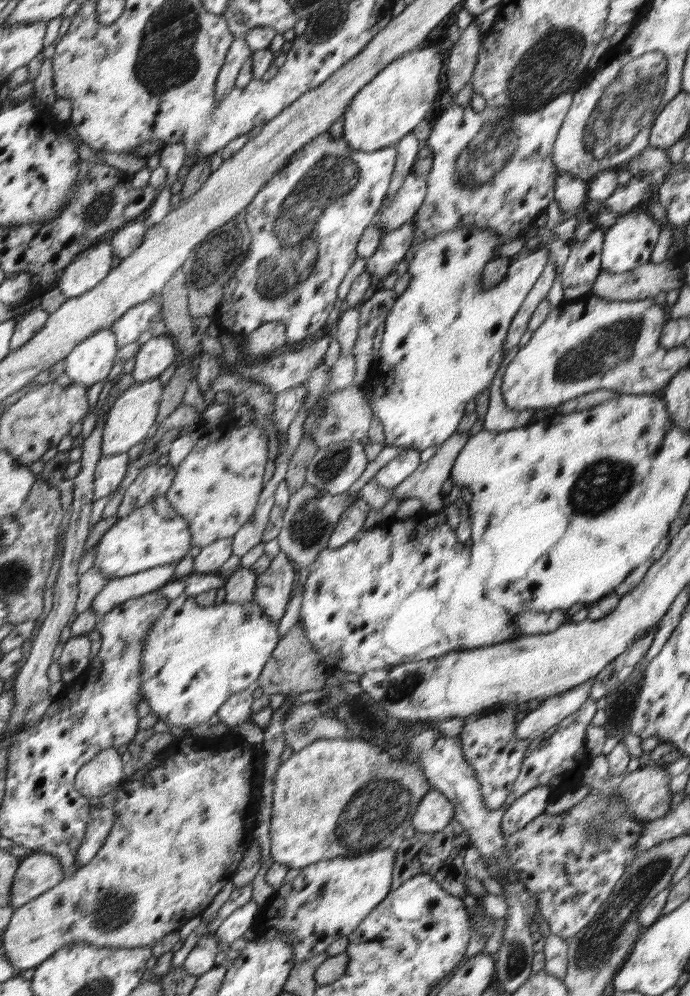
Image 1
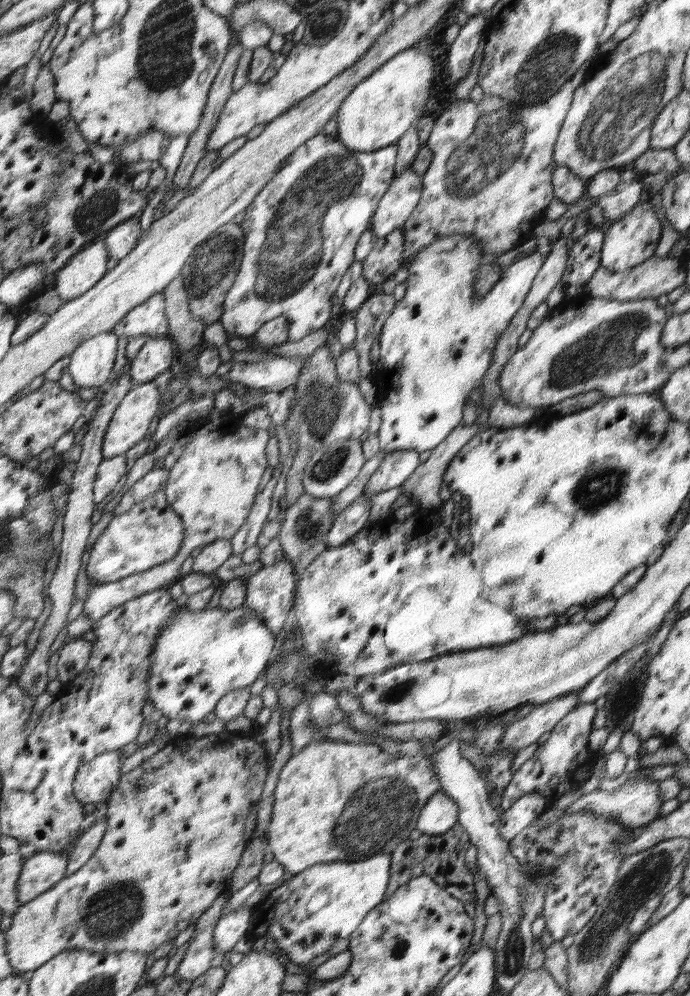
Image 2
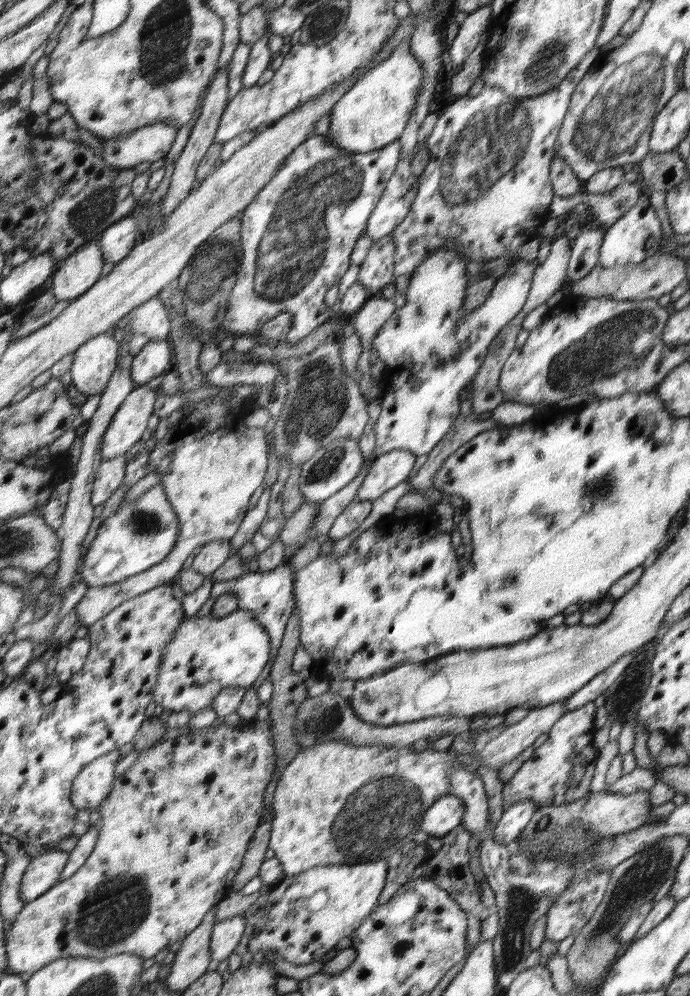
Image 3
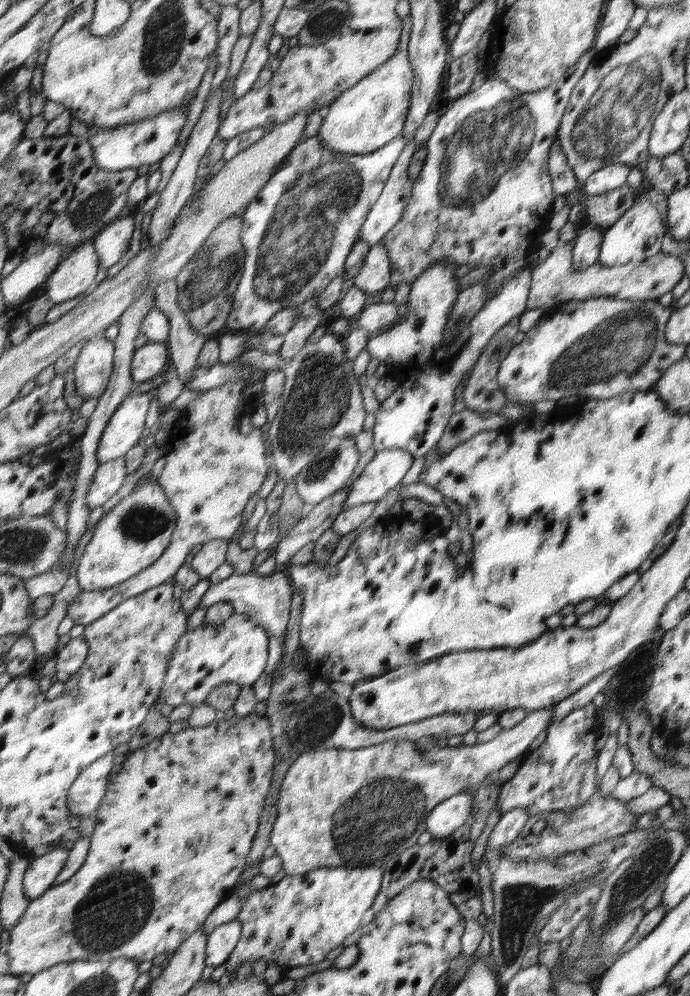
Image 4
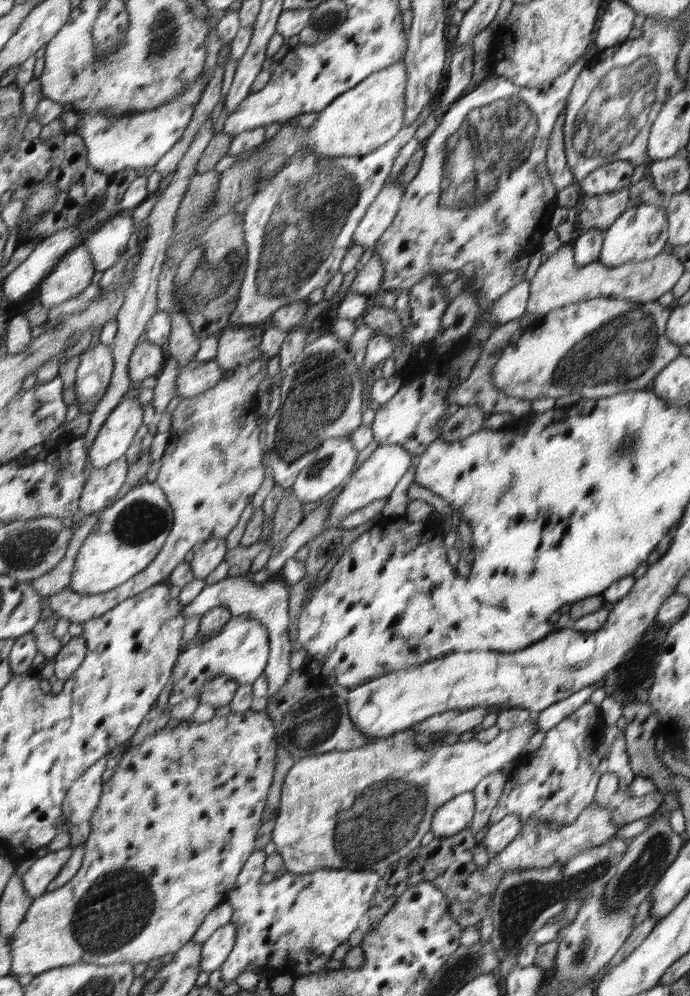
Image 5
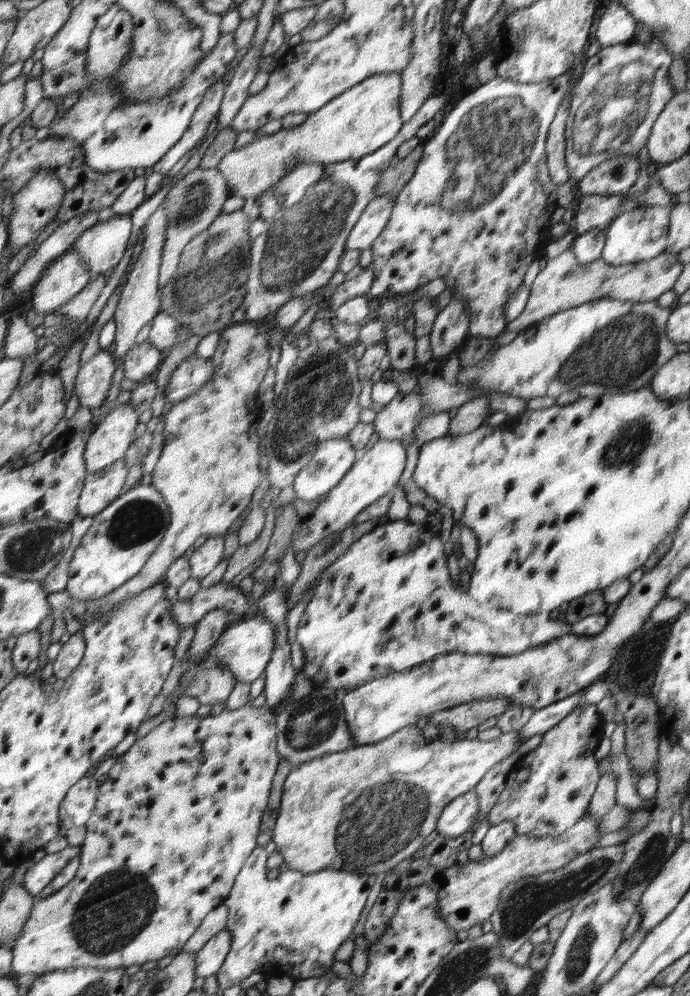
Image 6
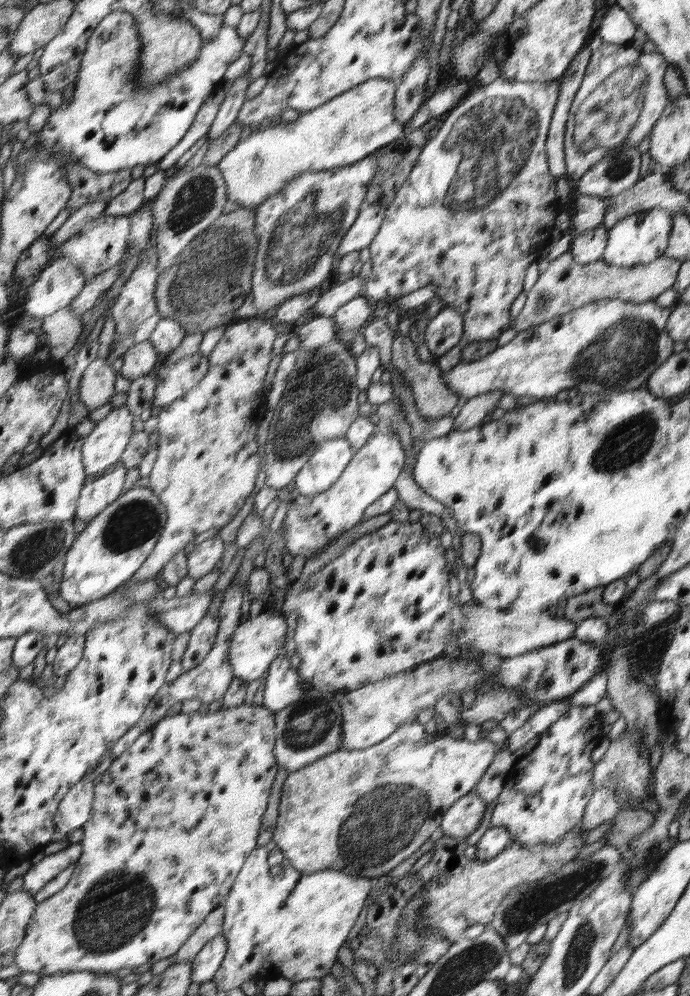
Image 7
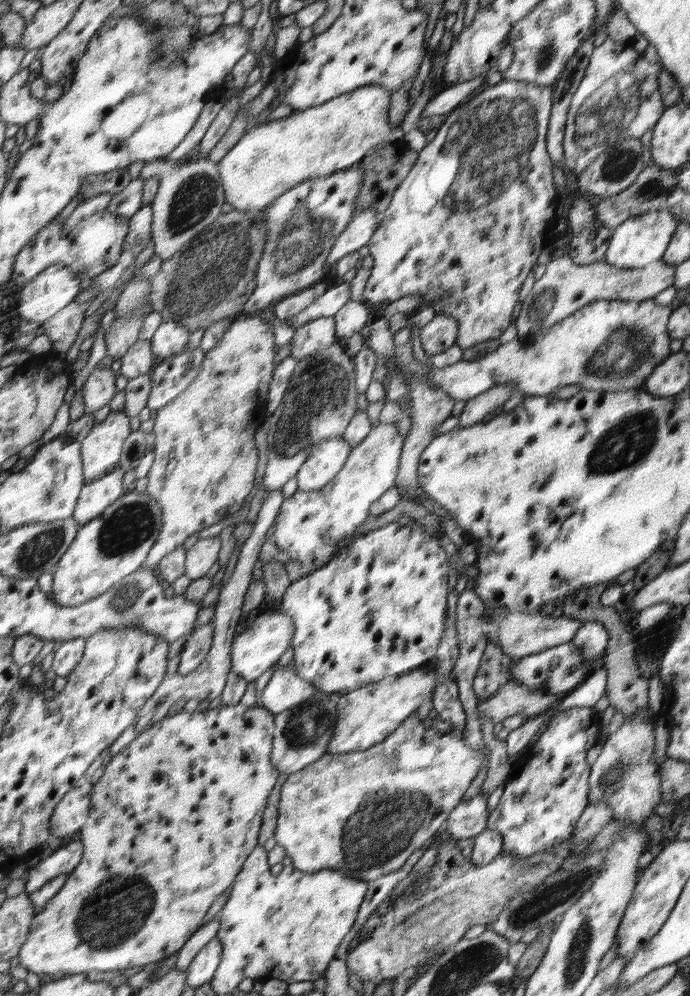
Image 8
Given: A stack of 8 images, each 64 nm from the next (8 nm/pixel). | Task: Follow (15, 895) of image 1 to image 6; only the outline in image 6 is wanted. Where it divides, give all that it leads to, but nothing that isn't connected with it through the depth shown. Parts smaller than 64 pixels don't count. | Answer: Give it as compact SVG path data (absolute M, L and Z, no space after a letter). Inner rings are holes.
M83 845L67 846L57 853L50 853L35 863L25 877L25 887L38 898L43 890L54 882L54 879L74 860L81 856Z

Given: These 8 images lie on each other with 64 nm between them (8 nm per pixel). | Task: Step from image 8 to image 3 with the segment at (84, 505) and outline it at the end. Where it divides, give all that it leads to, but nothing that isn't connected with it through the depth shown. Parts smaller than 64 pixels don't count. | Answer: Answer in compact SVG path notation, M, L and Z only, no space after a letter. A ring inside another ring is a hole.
M126 456L117 457L115 460L108 460L98 469L97 479L94 483L92 503L100 506L112 498L112 494L124 484L128 468Z

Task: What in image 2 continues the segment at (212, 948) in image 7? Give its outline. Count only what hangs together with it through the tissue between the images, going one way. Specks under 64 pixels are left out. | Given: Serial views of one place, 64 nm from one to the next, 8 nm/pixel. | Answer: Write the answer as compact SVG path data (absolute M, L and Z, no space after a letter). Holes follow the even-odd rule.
M246 905L240 907L238 912L220 920L215 930L217 954L228 955L240 939L247 935L247 930L251 927L252 912L254 905Z

